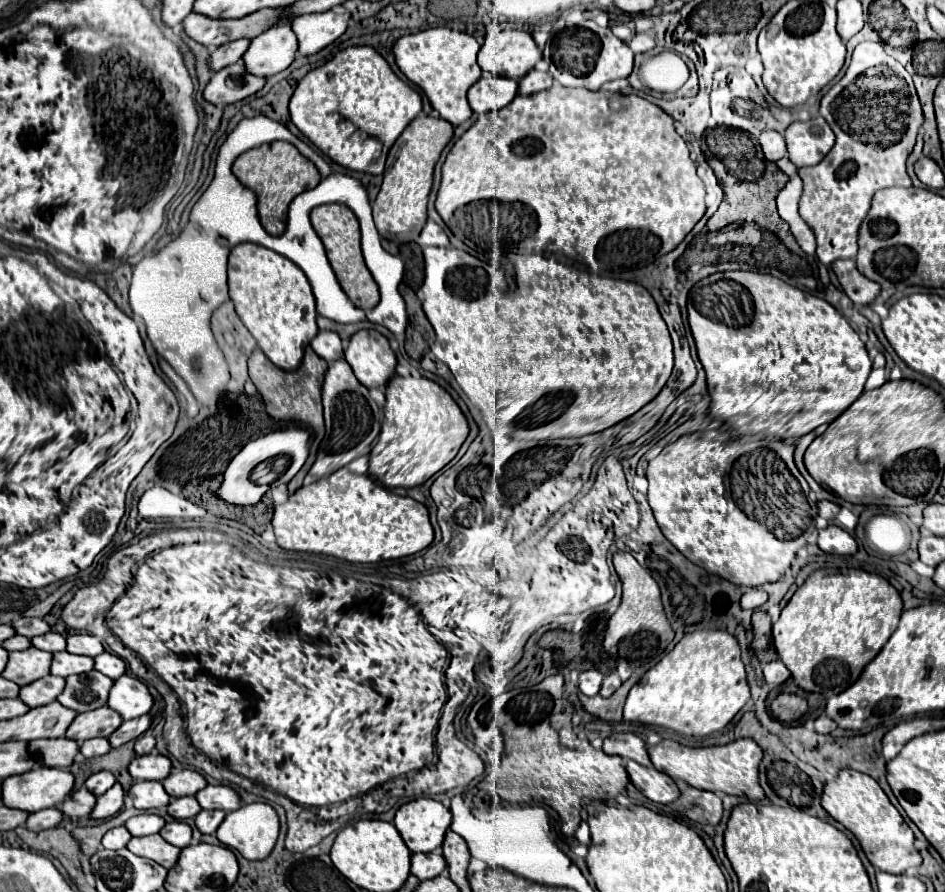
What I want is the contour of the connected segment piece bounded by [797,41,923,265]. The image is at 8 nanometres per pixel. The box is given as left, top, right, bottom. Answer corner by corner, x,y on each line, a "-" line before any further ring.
863,41
855,47
843,79
823,95
821,115
837,139
821,163
797,169
803,181
799,215
815,233
819,261
829,265
837,259
855,259
859,227
871,209
875,191
885,187
911,187
905,161
915,147
923,111
913,79
905,67
887,55
883,43

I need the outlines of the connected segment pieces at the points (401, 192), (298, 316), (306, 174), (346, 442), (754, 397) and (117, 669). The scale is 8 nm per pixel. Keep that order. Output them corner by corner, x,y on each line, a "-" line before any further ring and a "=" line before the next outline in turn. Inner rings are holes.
419,115
397,139
391,149
381,191
373,203
373,219
381,237
401,245
419,239
419,233
427,221
427,199
433,185
433,167
439,161
441,151
453,137
453,125
445,119
433,119
=
241,243
235,249
231,249
229,255
229,295
235,303
235,311
245,323
245,327
255,337
259,349
269,357
271,363
275,363
279,369
293,371
301,365
305,347
311,343
311,339
317,335
317,311
315,311
315,299
313,291
309,287
309,281
305,273
291,261
287,261
283,255
255,243
=
273,141
271,145
265,145
265,147
261,145
257,149
245,151
233,163
233,173
237,175
237,179
245,187
249,187
251,191
255,191
257,205
259,205
261,225
271,235
283,235
285,233
289,203
299,193
317,187
319,181
321,181
321,173
317,171
317,167
307,157
303,157
297,151
295,145
291,145
287,141
=
343,348
343,359
339,359
337,363
327,363
329,365
329,369
327,369
327,373
325,373
325,383
323,383
323,407
325,407
325,429
327,429
327,435
325,435
325,439
321,441
321,447
319,447
319,453
317,453
317,461
313,463
313,467
311,467
311,471
309,471
309,475
313,475
315,479
319,479
319,477
325,477
325,475
331,475
333,471
337,471
337,469
341,469
341,467
345,467
347,463
351,463
353,459
357,459
357,457
363,457
363,455
369,455
371,453
371,445
373,445
373,441
375,441
375,437
379,435
379,431
381,431
381,423
383,423
383,413
381,413
381,409
379,409
379,405
375,403
375,399
369,395
369,389
367,387
363,387
359,381
357,381
357,377
353,375
353,371
351,371
351,367
349,367
349,363
345,361
344,358
344,348
=
740,269
713,273
689,291
687,311
697,355
707,373
711,395
709,413
719,421
727,419
741,435
767,433
793,437
831,423
863,393
872,370
865,343
831,303
768,273
-
731,283
743,287
743,291
731,295
=
105,651
105,653
95,657
95,669
101,671
103,675
111,677
111,679
119,679
127,671
127,665
125,665
125,661
121,657

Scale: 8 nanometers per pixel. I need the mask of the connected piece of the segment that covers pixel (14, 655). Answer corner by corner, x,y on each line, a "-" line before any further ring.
29,647
25,651
11,651
9,663
1,675
9,681
15,681
19,687
23,687
31,681
49,675
51,659
53,659
51,653
41,651
37,647

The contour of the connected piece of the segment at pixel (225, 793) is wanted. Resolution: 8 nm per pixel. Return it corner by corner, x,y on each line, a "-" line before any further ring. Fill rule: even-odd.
207,785
197,795
197,801
203,809
223,809
223,811
235,811
239,809
241,797
239,793
229,785

